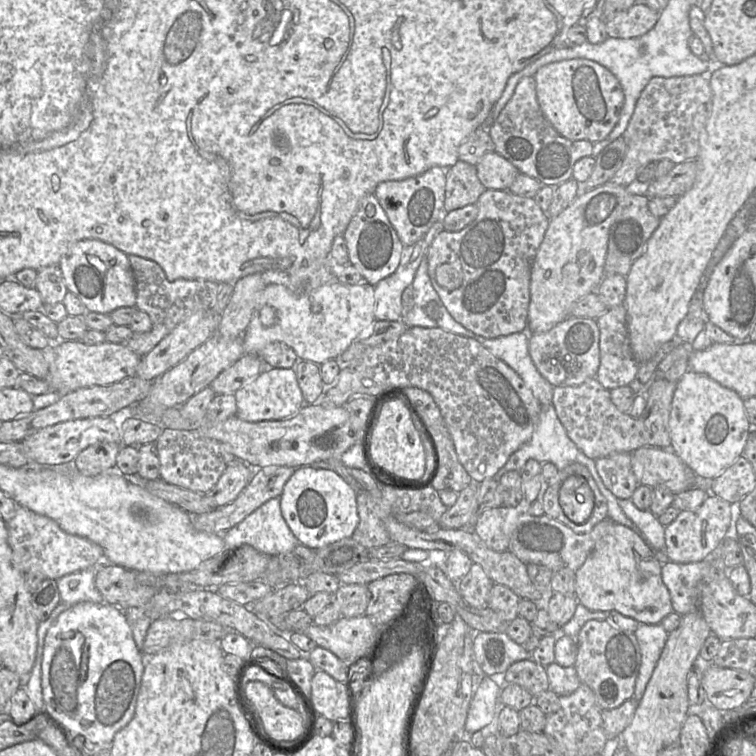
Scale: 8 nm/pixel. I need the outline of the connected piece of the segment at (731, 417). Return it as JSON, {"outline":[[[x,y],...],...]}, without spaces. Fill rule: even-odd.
{"outline":[[[688,369],[676,383],[669,417],[671,449],[697,477],[713,480],[743,455],[744,448],[753,427],[750,424],[744,399],[709,376]]]}

